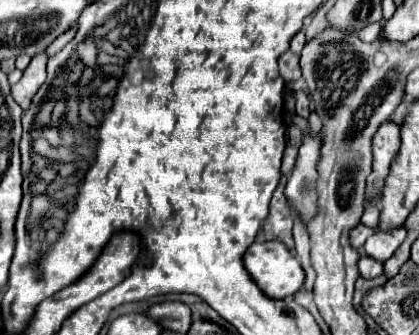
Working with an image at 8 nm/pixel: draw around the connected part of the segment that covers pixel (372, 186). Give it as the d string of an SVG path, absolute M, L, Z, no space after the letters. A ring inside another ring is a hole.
M391 121L383 123L373 137L373 171L367 177L367 191L365 191L367 201L373 197L381 197L385 179L391 171L391 163L399 153L399 147L401 147L399 127Z

